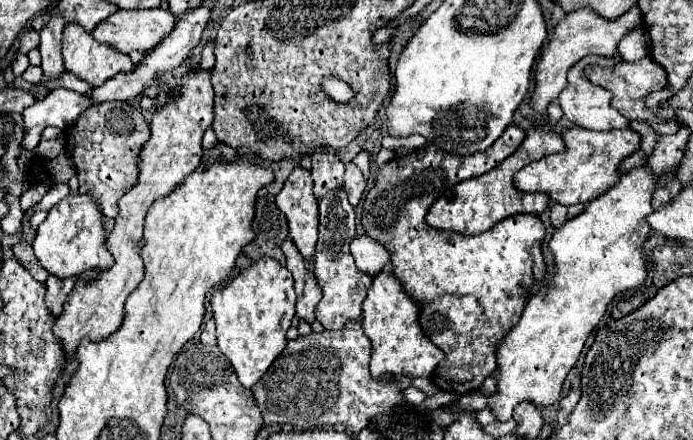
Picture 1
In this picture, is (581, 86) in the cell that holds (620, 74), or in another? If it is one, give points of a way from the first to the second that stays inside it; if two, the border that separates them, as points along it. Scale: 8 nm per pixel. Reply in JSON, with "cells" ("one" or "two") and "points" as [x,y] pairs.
{"cells":"two","points":[[619,60],[615,67],[593,65],[593,67],[587,67],[585,73],[589,81],[608,89],[612,93],[612,106],[630,122]]}

